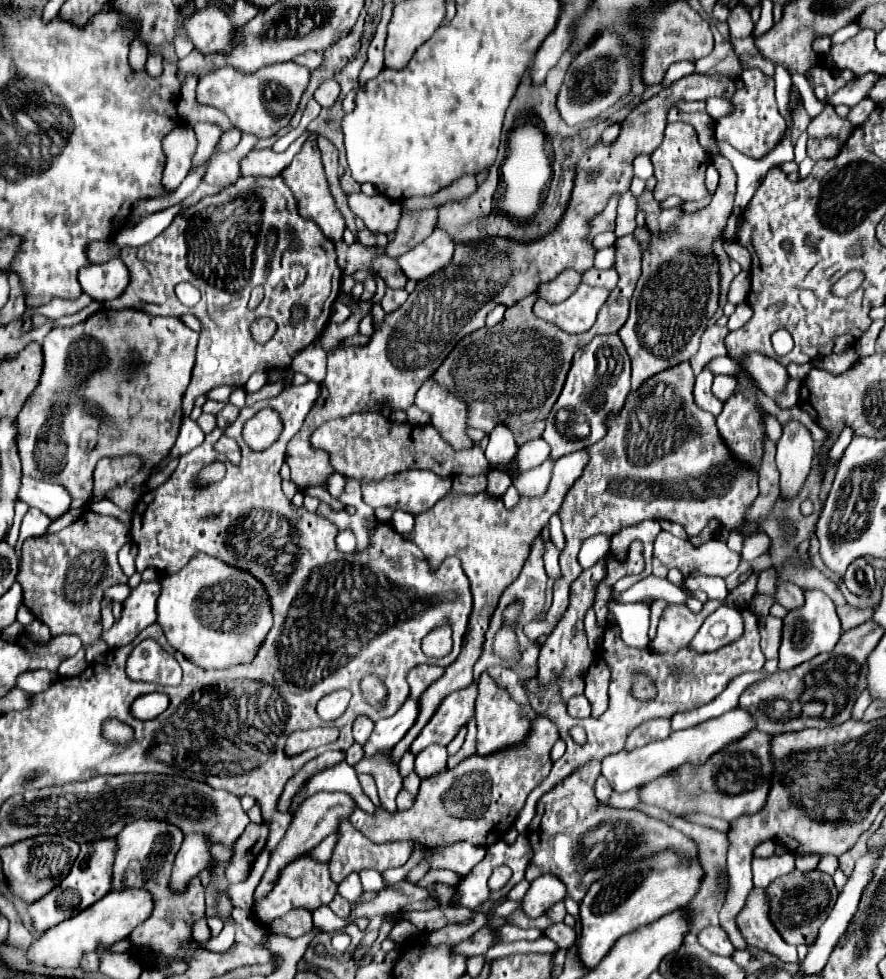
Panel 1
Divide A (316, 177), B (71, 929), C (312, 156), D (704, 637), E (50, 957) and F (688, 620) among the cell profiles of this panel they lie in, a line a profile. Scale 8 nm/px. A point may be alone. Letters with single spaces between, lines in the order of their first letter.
A C
B E
D
F

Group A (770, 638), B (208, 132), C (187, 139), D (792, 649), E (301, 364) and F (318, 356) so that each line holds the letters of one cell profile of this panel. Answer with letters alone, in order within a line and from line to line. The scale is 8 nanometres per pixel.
A
B
C
D
E F

